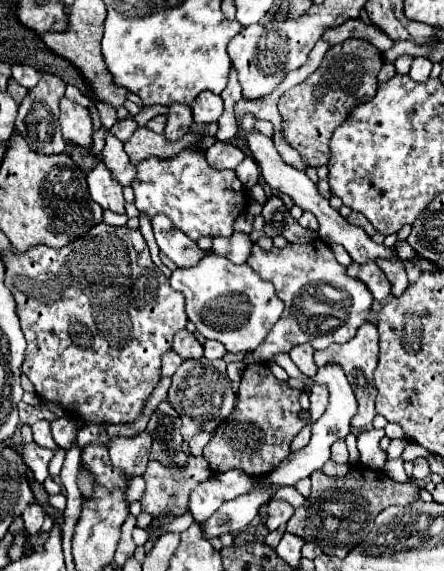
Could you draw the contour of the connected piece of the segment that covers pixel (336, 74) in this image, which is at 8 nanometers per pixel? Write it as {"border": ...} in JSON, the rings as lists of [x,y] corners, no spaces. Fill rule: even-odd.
{"border":[[[347,39],[341,45],[333,45],[323,57],[321,67],[305,79],[305,83],[295,85],[285,91],[279,99],[279,113],[283,119],[283,137],[297,149],[311,167],[321,167],[329,163],[331,157],[331,135],[341,125],[349,113],[371,99],[377,91],[377,73],[383,65],[381,51],[367,41]]]}

